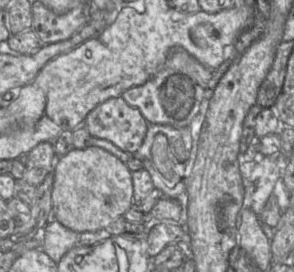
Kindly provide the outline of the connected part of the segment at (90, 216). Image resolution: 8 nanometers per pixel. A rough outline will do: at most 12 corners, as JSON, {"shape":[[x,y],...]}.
{"shape":[[110,152],[54,163],[52,218],[105,229],[133,205],[132,172]]}

